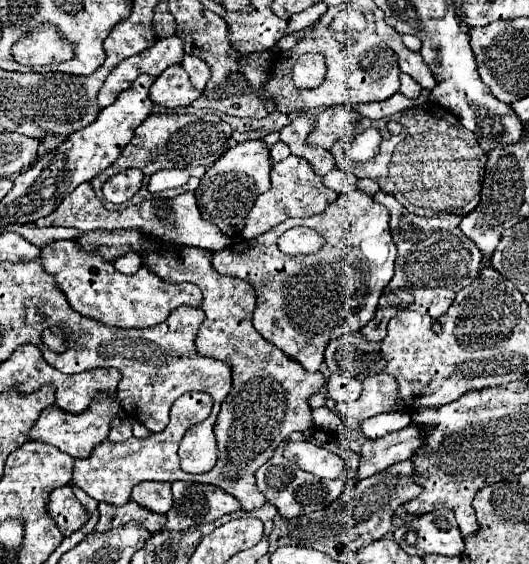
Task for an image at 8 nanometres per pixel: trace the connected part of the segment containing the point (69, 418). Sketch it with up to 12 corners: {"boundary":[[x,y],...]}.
{"boundary":[[115,394],[83,414],[41,412],[31,440],[87,458],[119,416]]}

